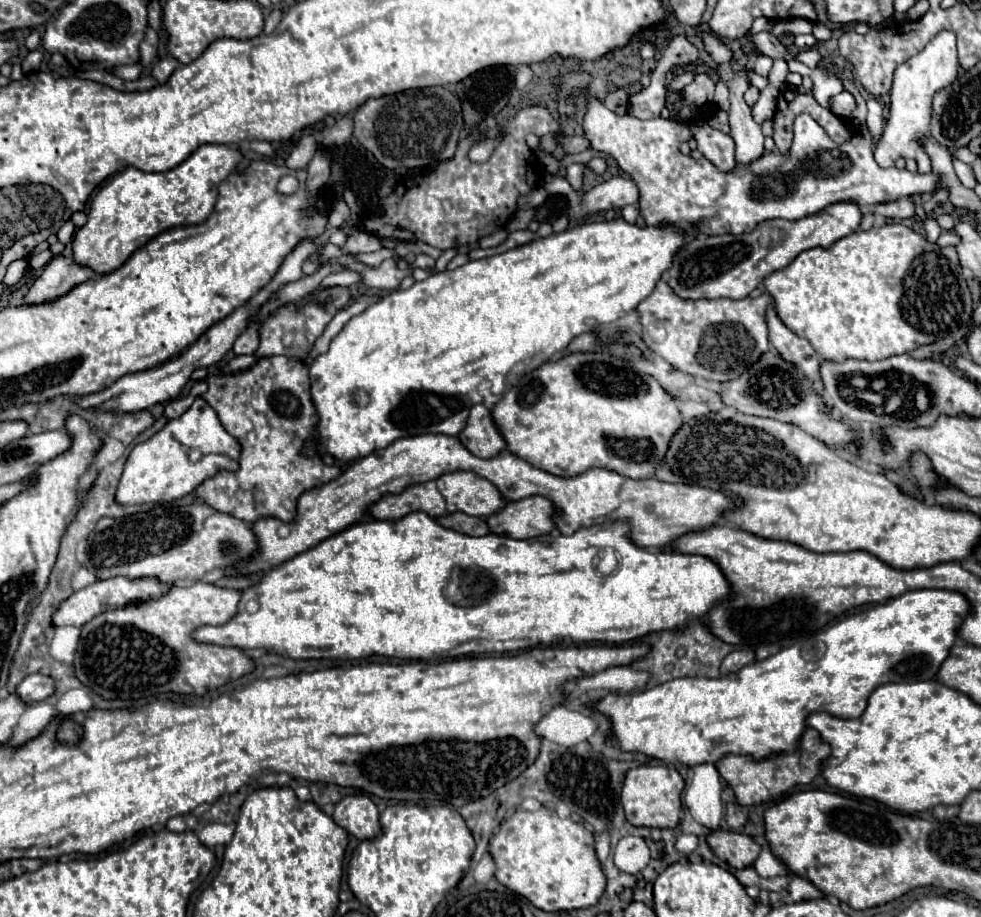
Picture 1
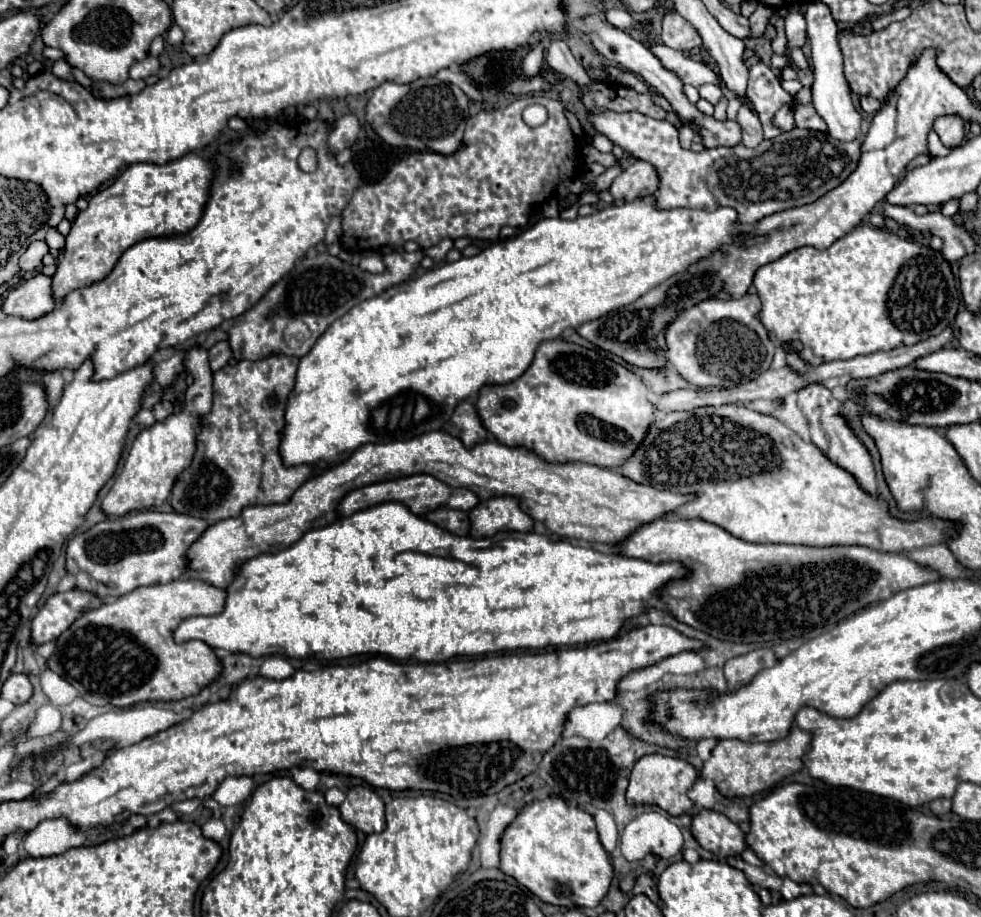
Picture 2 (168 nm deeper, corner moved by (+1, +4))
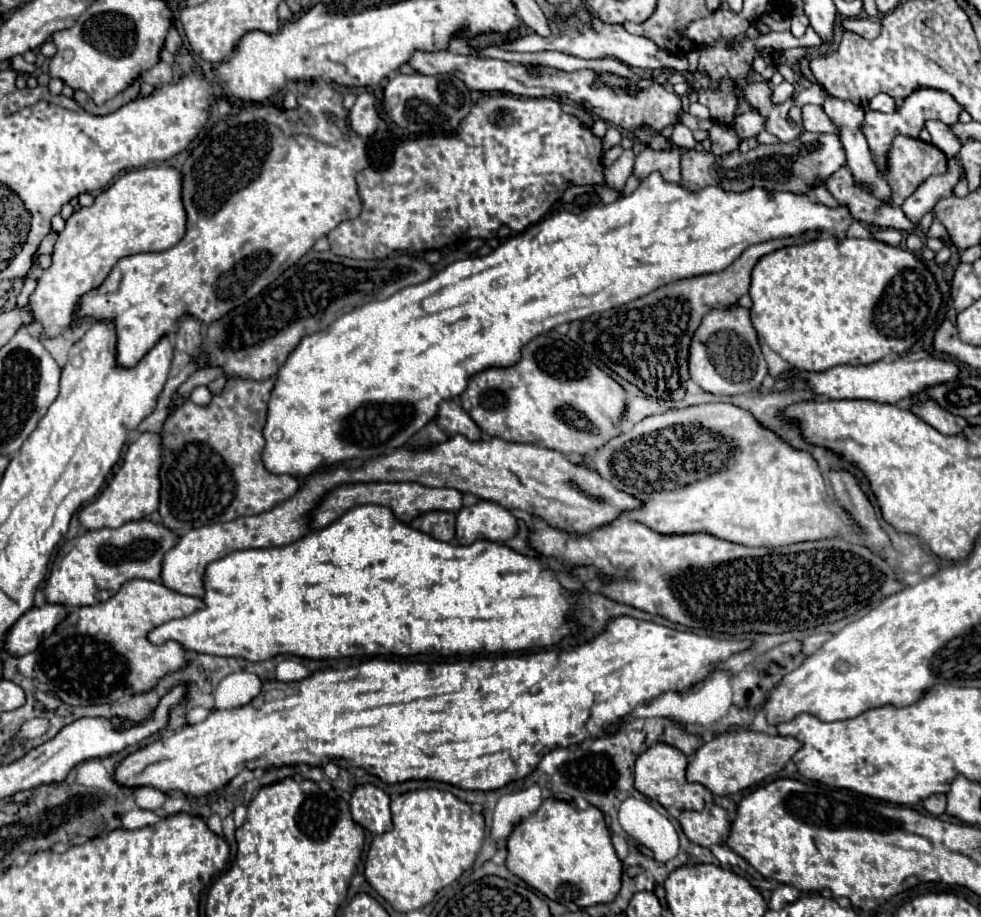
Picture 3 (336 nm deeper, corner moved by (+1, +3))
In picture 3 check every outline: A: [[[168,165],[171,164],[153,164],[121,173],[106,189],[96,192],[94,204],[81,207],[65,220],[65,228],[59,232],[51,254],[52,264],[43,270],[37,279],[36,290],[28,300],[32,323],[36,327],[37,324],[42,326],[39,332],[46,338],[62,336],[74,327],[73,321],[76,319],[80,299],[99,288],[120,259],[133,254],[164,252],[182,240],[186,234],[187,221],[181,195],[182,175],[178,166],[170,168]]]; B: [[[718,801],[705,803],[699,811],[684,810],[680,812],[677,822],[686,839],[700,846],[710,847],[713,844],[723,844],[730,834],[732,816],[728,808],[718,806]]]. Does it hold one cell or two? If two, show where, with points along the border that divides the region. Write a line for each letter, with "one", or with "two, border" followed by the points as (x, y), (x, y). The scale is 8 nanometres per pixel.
A: one
B: one

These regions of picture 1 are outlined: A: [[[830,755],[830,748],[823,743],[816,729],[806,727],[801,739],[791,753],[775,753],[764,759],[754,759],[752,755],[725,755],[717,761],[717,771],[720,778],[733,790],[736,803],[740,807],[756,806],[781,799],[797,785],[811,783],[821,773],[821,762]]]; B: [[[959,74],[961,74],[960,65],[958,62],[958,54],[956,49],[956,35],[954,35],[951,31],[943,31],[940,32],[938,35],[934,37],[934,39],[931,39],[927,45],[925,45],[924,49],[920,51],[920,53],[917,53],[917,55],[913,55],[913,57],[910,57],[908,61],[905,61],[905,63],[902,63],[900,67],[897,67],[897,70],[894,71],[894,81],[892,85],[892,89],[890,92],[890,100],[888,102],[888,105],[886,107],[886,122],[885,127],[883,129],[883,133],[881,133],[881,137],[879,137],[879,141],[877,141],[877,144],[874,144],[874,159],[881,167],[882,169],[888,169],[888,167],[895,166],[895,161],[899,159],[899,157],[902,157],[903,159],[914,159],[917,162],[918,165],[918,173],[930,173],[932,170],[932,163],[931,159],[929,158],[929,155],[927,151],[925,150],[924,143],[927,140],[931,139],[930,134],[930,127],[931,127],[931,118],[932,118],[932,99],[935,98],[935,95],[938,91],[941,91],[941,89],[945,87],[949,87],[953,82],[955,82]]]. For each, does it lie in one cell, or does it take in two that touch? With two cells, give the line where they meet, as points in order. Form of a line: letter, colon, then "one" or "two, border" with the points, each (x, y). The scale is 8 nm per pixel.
A: one
B: one

